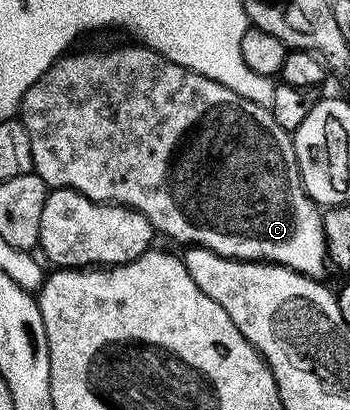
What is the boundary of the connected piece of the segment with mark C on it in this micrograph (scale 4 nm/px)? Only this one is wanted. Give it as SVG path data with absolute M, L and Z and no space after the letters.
M137 45L110 46L107 50L82 50L79 54L63 53L61 58L57 58L46 69L44 76L37 78L32 88L24 92L20 117L32 140L33 173L39 174L46 181L47 187L66 186L69 190L78 190L97 202L116 202L132 206L150 218L155 231L162 233L163 230L178 242L207 246L209 250L224 254L228 258L277 262L279 265L299 270L310 278L325 279L326 270L328 271L328 251L326 232L322 228L324 214L302 186L302 173L298 171L298 157L294 151L291 131L279 124L269 105L240 96L223 82L176 64L151 46Z

